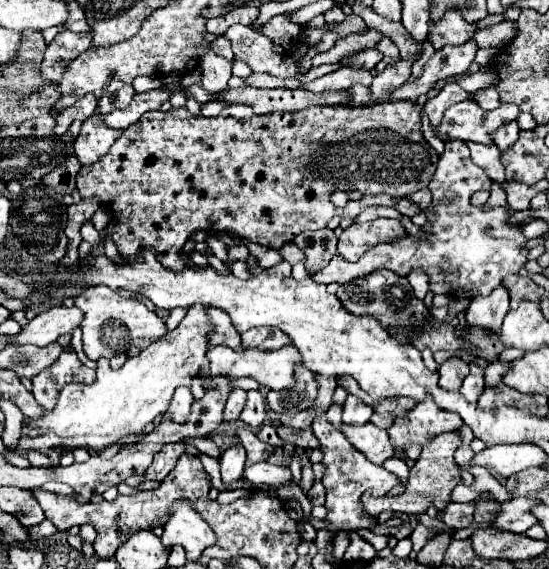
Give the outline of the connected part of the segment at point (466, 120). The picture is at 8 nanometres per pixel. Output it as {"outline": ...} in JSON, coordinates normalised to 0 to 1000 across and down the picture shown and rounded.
{"outline":[[[847,174],[811,195],[811,206],[796,223],[796,237],[807,248],[840,244],[891,255],[891,248],[898,248],[894,234],[905,223],[942,209],[942,202],[945,192],[927,181],[913,181],[913,188],[898,195],[880,195],[862,174]]]}

